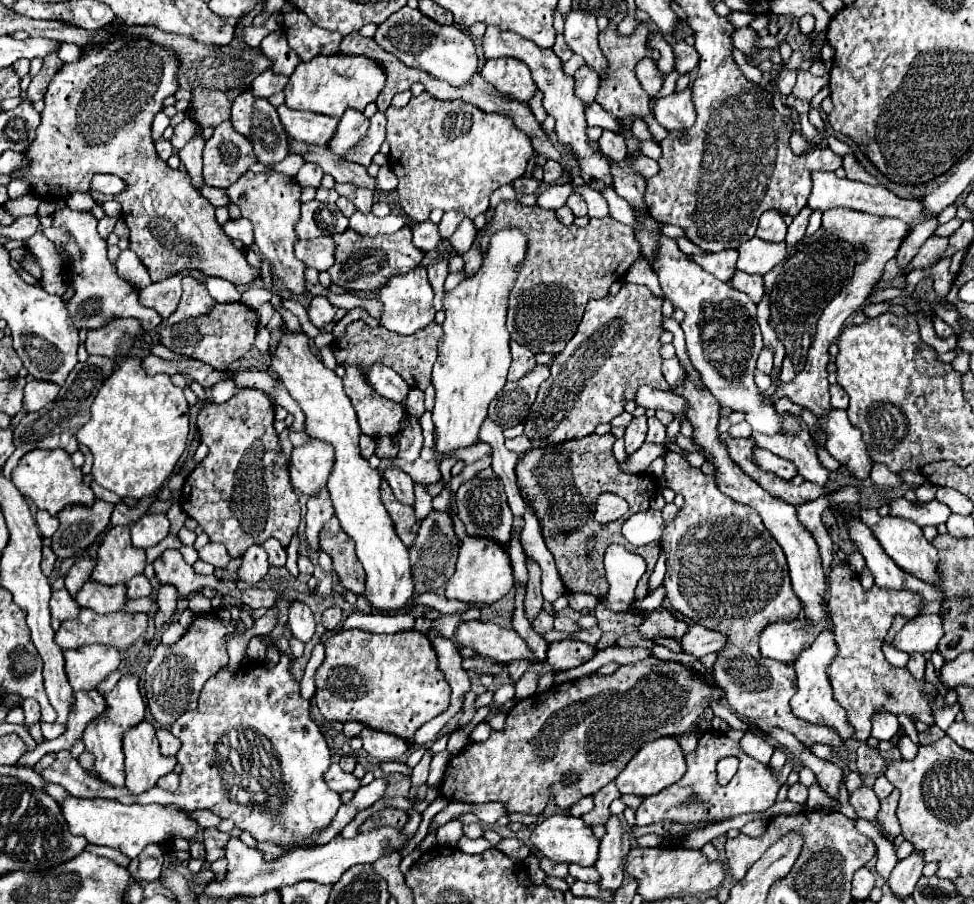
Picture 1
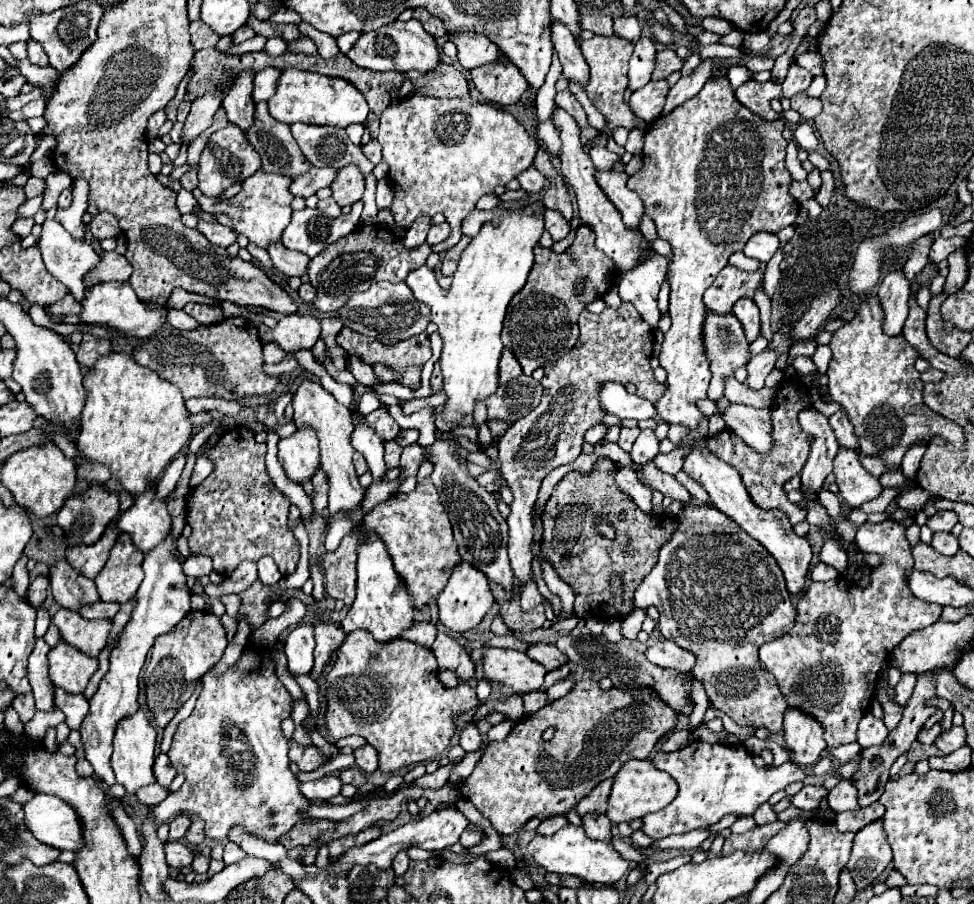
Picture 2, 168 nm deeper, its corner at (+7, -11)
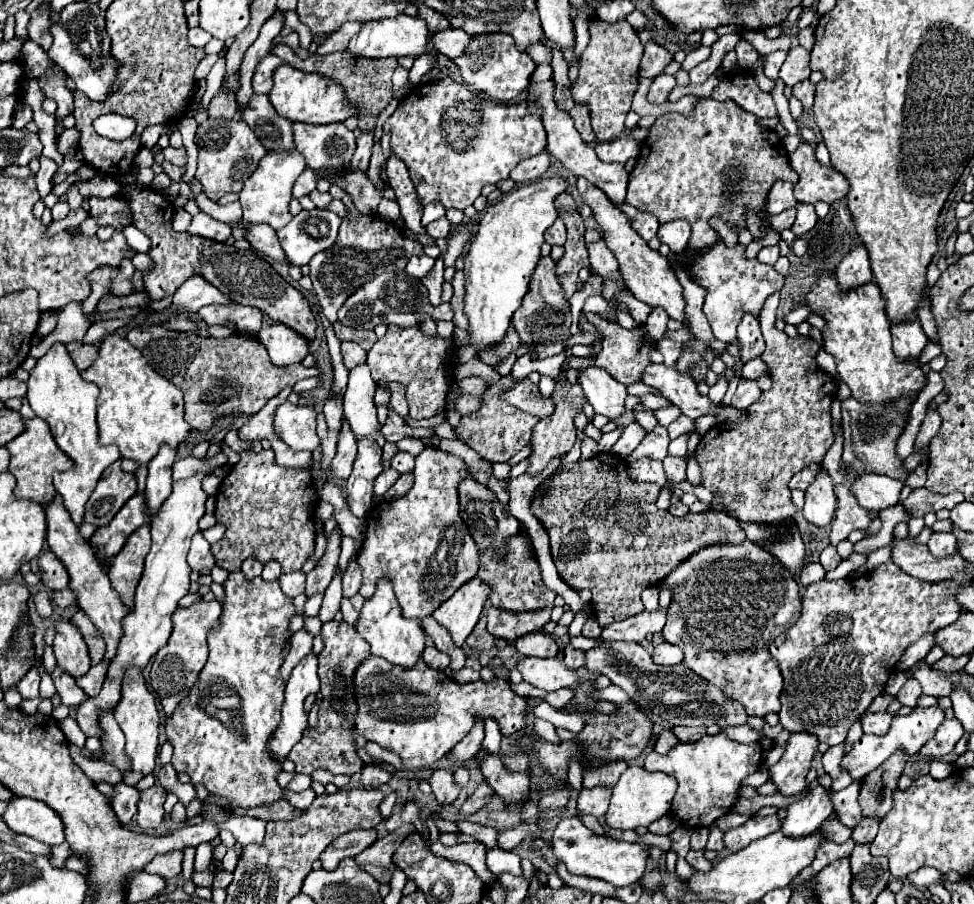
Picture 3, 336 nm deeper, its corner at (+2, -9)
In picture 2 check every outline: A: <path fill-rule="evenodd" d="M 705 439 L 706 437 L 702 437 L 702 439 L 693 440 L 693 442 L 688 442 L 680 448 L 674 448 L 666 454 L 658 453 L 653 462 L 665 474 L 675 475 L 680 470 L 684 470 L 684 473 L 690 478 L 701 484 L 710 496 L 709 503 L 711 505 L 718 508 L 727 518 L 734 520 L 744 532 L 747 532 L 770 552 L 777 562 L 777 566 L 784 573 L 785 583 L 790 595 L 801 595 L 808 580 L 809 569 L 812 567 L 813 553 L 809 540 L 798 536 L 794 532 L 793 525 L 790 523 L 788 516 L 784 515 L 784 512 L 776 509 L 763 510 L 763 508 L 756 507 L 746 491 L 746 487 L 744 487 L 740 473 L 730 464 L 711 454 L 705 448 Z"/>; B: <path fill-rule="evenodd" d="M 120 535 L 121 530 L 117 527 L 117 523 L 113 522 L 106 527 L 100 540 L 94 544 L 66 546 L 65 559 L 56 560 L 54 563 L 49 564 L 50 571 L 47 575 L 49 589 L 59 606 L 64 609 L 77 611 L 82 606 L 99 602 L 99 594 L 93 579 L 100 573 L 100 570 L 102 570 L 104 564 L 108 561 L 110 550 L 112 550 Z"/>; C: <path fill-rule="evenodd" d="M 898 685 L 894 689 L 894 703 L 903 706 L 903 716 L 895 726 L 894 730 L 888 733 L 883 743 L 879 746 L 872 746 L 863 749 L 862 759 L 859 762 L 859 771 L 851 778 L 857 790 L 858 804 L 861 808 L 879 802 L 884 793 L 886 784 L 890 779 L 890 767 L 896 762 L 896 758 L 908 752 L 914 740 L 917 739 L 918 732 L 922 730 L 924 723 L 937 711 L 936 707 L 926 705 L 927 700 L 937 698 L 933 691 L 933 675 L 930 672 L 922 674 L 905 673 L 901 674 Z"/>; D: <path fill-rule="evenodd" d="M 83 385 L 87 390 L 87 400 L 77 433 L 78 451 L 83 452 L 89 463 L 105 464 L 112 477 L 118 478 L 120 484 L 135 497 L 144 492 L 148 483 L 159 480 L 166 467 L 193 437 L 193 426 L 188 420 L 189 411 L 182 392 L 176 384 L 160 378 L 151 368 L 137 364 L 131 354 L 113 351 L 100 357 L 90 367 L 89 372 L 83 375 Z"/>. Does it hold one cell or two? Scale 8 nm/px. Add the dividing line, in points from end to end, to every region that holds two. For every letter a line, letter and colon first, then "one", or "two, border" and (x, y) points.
A: two, border (693, 442), (690, 451), (683, 459), (683, 469)
B: two, border (65, 558), (78, 572), (92, 579)
C: two, border (918, 674), (911, 695), (903, 707)
D: one

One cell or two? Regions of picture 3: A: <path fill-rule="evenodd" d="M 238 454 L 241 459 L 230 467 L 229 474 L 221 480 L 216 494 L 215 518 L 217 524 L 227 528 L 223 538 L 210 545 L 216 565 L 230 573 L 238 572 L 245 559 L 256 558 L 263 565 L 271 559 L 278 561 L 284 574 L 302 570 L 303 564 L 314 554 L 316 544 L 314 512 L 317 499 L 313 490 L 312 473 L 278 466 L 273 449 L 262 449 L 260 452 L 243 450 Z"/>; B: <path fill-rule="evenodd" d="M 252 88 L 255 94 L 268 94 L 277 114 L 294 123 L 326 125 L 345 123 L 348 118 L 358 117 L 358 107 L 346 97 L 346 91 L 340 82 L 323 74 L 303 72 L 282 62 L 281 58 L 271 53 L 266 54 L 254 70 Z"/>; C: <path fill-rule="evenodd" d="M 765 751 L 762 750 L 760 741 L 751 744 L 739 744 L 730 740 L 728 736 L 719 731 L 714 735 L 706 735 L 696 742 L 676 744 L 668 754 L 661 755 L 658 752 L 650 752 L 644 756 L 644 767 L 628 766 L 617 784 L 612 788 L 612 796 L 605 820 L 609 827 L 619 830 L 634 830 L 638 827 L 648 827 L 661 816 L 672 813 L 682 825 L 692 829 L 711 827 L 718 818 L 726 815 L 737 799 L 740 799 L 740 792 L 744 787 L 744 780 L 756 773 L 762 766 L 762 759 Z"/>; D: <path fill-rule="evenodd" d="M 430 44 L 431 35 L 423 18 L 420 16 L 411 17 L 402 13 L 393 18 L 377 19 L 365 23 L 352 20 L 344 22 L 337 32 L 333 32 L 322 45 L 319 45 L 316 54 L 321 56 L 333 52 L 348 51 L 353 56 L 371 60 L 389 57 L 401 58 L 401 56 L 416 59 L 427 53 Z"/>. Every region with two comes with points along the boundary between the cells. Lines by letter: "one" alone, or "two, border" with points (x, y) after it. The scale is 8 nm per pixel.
A: one
B: two, border (283, 62), (272, 73), (272, 88), (268, 92), (269, 94)
C: two, border (644, 766), (646, 769), (664, 771), (676, 780), (677, 789), (672, 797), (670, 812)
D: two, border (361, 23), (359, 29), (350, 38), (347, 50)

